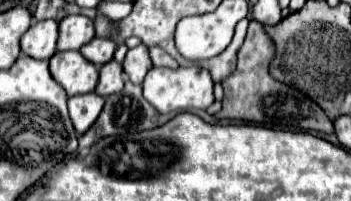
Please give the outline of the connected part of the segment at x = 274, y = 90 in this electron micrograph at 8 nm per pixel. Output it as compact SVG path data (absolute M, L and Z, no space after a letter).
M250 21L244 45L238 51L238 67L230 77L222 81L224 87L222 109L214 117L254 121L272 129L302 129L302 131L332 133L334 131L332 121L310 97L296 91L294 87L276 81L270 75L270 63L274 59L274 53L276 53L276 45L266 35L264 27L256 25L256 21Z

